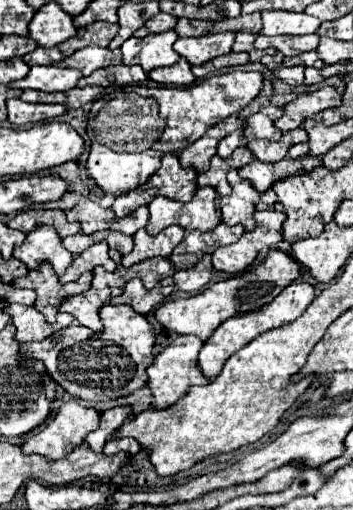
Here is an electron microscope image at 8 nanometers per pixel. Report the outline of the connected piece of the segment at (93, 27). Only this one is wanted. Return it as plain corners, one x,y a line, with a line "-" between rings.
94,21
82,29
78,29
78,33
60,43
58,49
68,57
72,55
74,51
82,49
82,47
88,47
88,45
98,45
98,47
108,47
110,41
116,37
118,33
118,25
116,23
106,23
106,21

